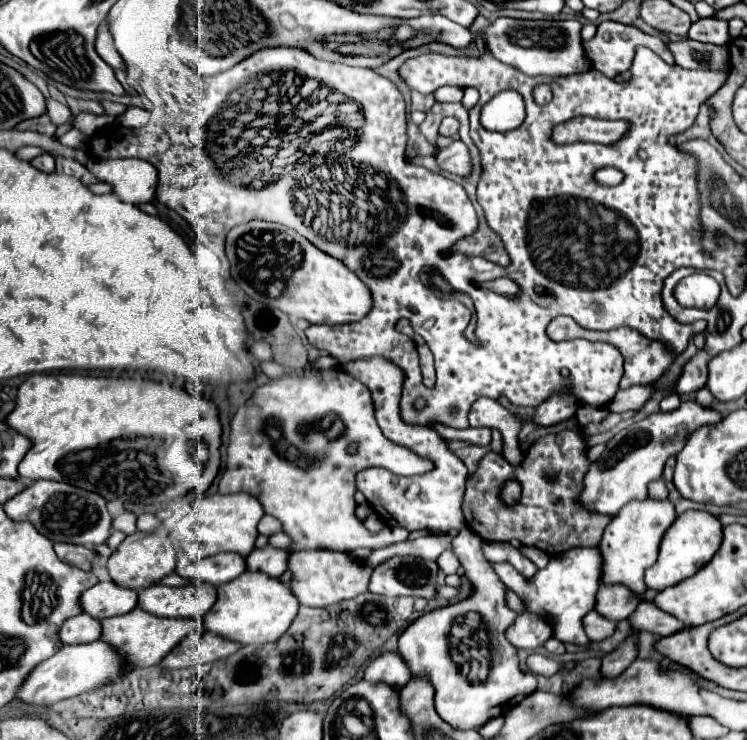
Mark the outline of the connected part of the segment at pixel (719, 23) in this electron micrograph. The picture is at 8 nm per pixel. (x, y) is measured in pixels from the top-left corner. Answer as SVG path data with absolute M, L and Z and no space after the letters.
M699 18L699 22L691 24L689 38L705 42L705 44L725 46L729 42L727 22L725 20L715 20L715 18Z

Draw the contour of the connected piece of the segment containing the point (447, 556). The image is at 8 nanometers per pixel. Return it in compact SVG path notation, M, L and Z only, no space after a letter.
M445 550L445 552L439 556L437 564L439 564L439 568L441 568L445 574L455 574L457 568L461 566L461 562L459 562L459 558L453 554L453 550Z

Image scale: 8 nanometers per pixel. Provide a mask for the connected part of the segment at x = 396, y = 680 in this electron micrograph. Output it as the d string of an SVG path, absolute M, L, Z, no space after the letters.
M387 652L367 666L365 680L371 684L385 682L395 690L401 690L411 680L411 672L397 652Z

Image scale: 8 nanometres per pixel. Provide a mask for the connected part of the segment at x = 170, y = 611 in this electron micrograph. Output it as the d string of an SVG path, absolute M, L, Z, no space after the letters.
M195 582L179 588L153 584L139 592L139 608L163 618L195 618L207 614L215 600L215 586L205 582Z

